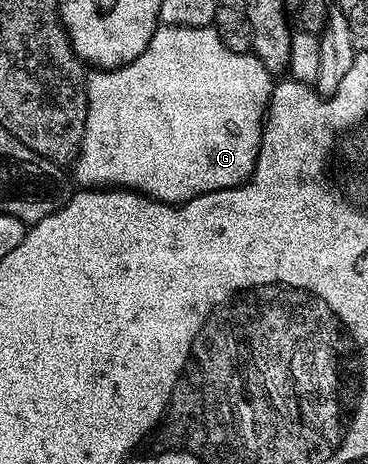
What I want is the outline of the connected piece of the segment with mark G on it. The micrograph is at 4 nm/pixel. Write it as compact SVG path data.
M166 24L158 27L157 33L151 38L151 42L147 42L147 50L143 50L143 54L139 54L139 58L135 58L130 64L124 64L118 68L106 68L104 70L93 70L88 73L85 85L87 86L87 102L89 103L89 113L87 114L87 122L85 123L85 133L81 139L81 150L75 157L75 165L77 164L77 176L75 172L75 180L81 186L100 186L106 190L111 188L124 188L139 192L143 196L150 196L152 200L161 200L165 204L183 204L191 198L199 198L203 194L211 194L215 190L227 190L245 183L250 176L253 175L253 167L257 162L257 155L261 146L261 129L265 127L265 117L269 111L269 98L273 95L274 77L263 66L263 62L258 60L256 56L249 52L236 52L226 46L219 38L216 28L210 26L208 28L184 28L183 26L171 26Z

